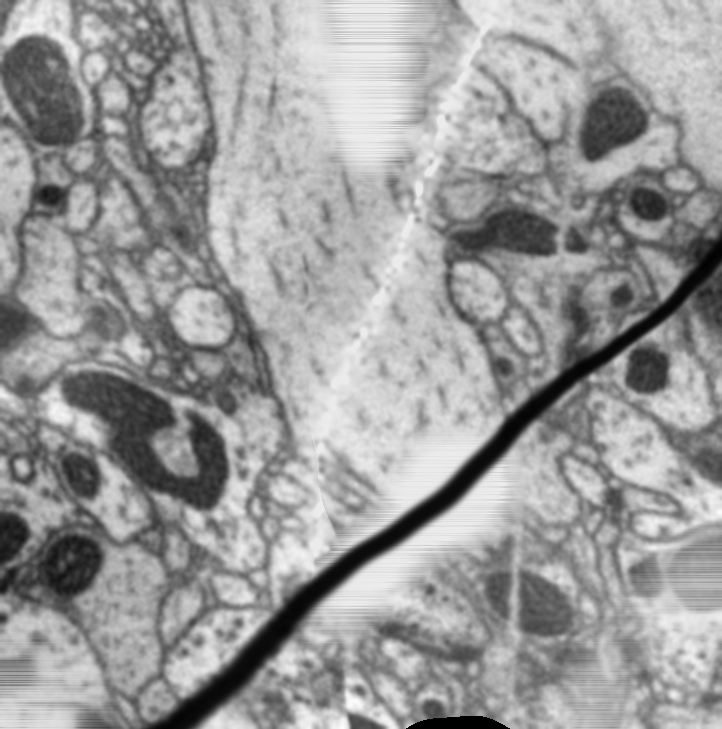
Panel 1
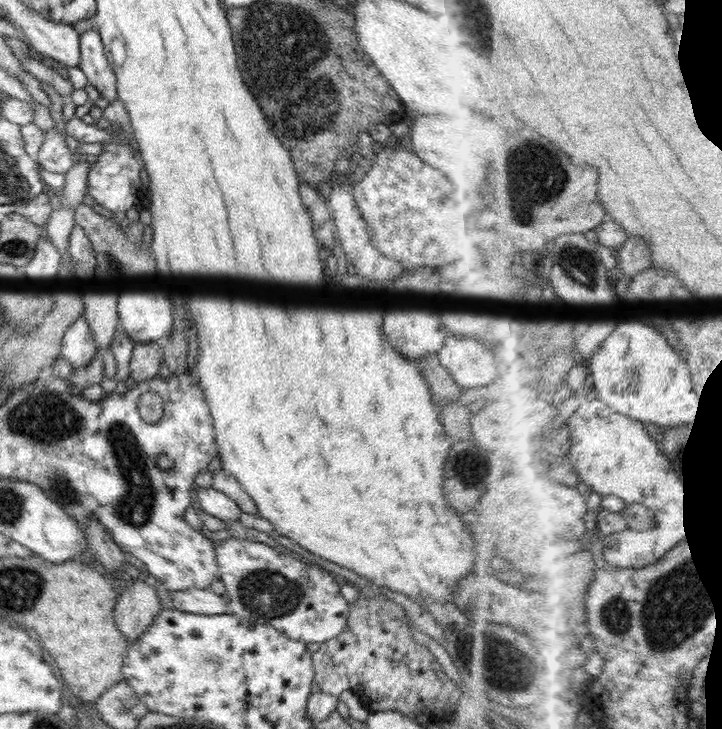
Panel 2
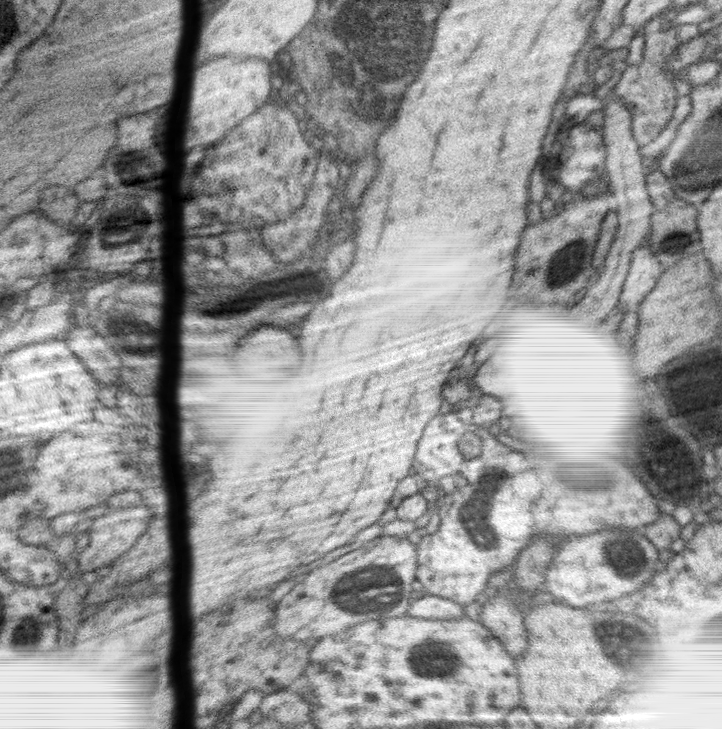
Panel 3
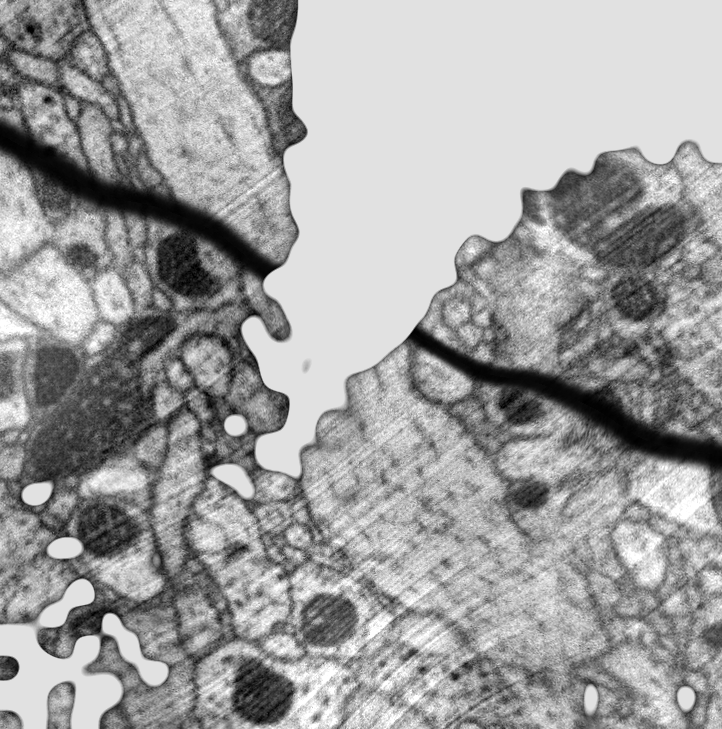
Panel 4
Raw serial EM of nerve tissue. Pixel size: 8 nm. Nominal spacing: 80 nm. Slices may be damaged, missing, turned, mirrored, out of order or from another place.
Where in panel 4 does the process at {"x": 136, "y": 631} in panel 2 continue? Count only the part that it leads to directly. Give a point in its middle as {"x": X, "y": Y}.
{"x": 201, "y": 632}

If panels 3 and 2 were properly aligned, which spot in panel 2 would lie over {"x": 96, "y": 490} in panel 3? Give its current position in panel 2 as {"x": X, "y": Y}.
{"x": 592, "y": 469}

